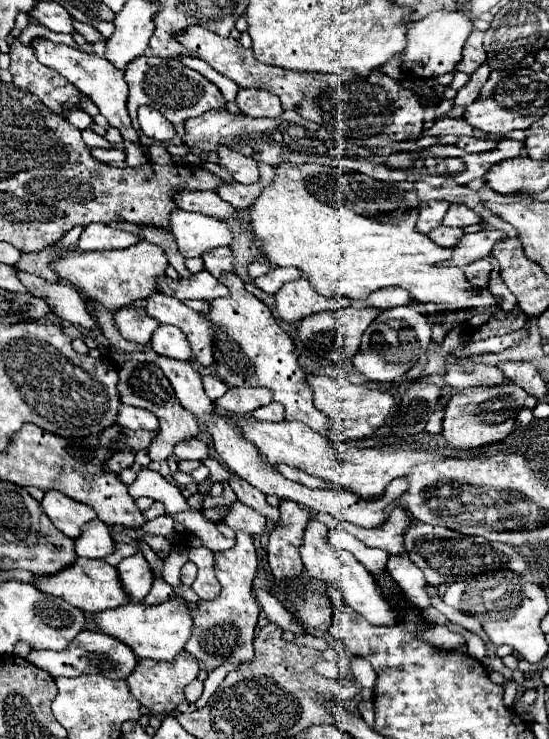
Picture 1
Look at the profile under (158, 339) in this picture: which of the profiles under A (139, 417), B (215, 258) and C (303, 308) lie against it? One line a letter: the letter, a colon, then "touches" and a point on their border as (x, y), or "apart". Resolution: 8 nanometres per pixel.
A: apart
B: apart
C: apart

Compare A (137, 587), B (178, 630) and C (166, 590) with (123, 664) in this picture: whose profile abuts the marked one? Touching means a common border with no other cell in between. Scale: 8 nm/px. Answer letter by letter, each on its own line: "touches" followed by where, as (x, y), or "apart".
A: apart
B: touches (120, 641)
C: apart

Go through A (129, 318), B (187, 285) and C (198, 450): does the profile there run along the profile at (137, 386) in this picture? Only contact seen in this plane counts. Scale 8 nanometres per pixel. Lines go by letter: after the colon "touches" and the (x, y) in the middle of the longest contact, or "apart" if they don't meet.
A: apart
B: apart
C: touches (180, 441)

